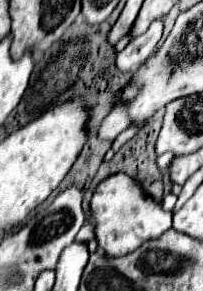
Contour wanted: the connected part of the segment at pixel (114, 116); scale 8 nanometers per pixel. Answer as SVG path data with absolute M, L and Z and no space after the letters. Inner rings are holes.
M111 110L107 114L107 118L101 122L99 126L99 132L97 132L97 138L99 140L107 140L107 142L113 142L117 138L119 132L123 132L125 128L129 126L129 118L123 110Z

